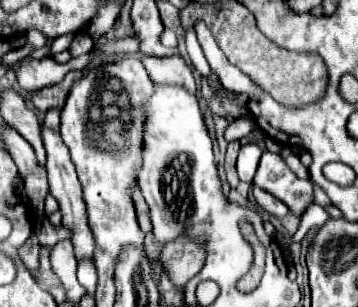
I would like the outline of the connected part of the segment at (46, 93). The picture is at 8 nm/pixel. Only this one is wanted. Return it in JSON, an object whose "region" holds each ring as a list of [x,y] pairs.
{"region":[[[70,70],[60,84],[48,86],[48,88],[42,88],[42,90],[34,92],[32,104],[34,104],[40,112],[44,112],[44,114],[46,114],[50,108],[58,108],[58,112],[62,112],[62,108],[64,108],[64,104],[66,104],[66,96],[68,96],[72,84],[74,84],[76,80],[80,80],[80,78],[82,78],[82,70]]]}

